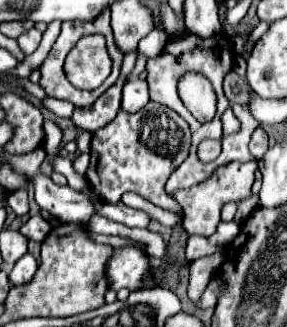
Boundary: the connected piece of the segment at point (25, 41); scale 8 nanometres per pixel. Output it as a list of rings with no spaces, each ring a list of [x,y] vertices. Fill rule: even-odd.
[[[35,27],[29,29],[27,33],[23,33],[23,35],[17,39],[17,43],[19,43],[19,47],[21,47],[21,51],[23,51],[25,55],[31,55],[31,53],[37,49],[39,41],[41,41],[41,31],[37,31]]]

